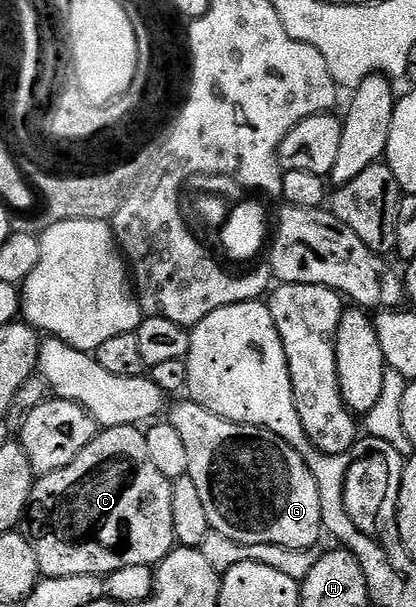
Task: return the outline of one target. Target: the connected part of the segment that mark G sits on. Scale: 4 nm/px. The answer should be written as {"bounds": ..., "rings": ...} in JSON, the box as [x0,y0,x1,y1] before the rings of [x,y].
{"bounds":[167,400,323,551],"rings":[[[192,400],[177,402],[168,411],[167,420],[179,432],[187,448],[188,477],[195,479],[201,487],[199,496],[207,512],[212,533],[222,534],[239,544],[275,544],[283,548],[312,551],[313,545],[323,535],[323,515],[319,488],[315,476],[307,464],[275,432],[262,426],[244,426],[231,420],[223,420],[207,412]]]}

